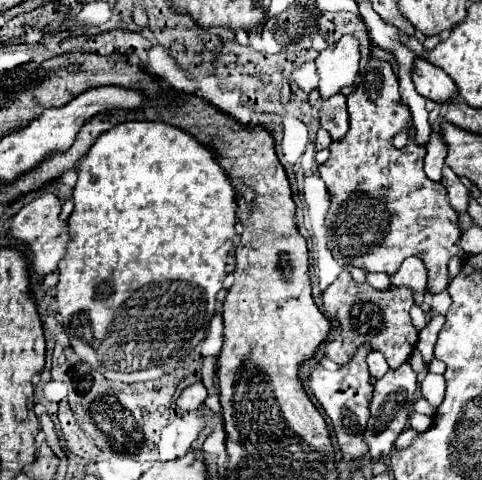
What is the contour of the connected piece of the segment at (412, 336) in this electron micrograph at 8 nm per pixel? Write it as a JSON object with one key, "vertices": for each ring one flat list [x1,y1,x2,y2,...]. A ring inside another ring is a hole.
{"vertices":[[343,270,323,292,323,310,333,322,337,322,333,340,327,342,327,358,335,364,347,364,361,344,369,344,371,350,379,350,385,356,391,370,399,368,409,360,419,336,409,316,413,304,413,292,409,292,409,288,393,286,389,290,377,290,369,284,357,284,349,270]]}

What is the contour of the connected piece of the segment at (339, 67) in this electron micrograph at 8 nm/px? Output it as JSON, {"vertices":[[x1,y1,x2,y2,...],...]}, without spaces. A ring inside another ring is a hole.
{"vertices":[[343,36,317,56,315,62,319,70,319,92,323,100,337,94,343,86,355,84,359,58,359,44,353,36]]}

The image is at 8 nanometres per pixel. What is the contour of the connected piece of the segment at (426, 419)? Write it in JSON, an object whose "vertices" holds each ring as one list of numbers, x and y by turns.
{"vertices":[[411,412,411,416,409,416,409,424,411,424,411,428,415,428,417,432,429,430,429,428,431,428,431,422,433,422,431,416,423,416,423,414,417,414,417,412]]}

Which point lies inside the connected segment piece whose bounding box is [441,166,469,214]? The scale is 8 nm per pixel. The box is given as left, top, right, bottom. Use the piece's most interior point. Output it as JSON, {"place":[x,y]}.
{"place":[458,196]}

